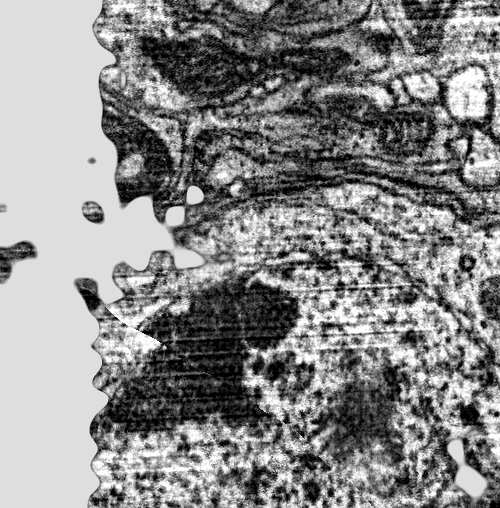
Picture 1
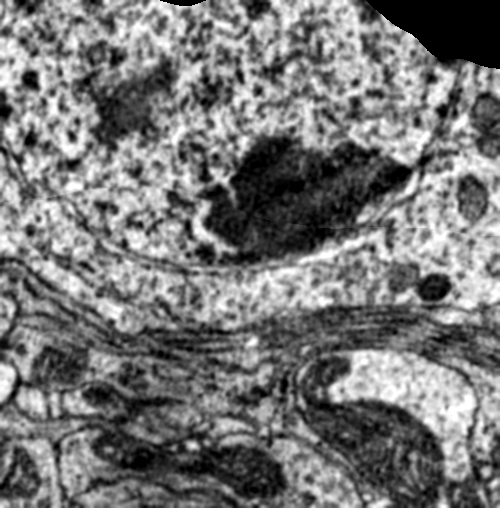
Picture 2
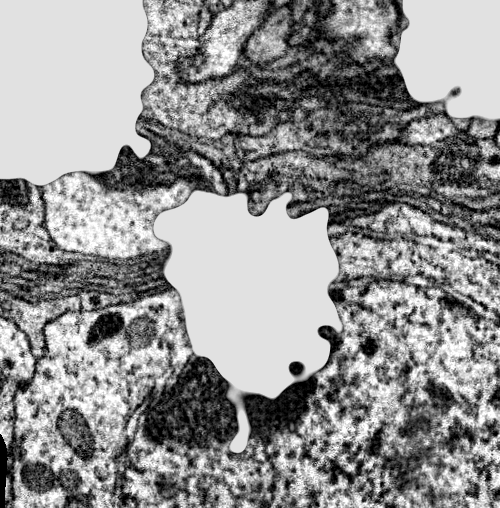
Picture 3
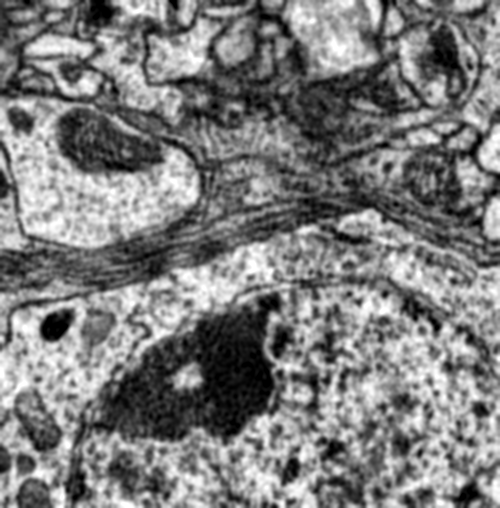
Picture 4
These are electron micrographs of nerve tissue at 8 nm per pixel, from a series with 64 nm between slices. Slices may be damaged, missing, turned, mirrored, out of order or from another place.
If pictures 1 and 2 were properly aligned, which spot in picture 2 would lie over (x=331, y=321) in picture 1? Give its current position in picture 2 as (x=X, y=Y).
(x=172, y=199)

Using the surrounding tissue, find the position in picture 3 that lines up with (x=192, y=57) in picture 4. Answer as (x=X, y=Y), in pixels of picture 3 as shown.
(x=214, y=65)

